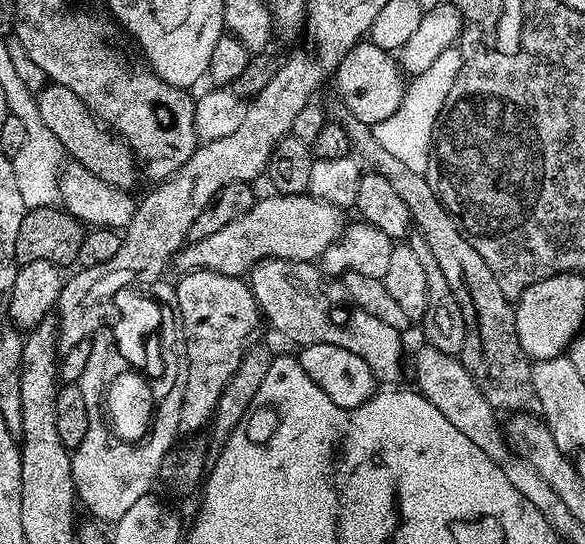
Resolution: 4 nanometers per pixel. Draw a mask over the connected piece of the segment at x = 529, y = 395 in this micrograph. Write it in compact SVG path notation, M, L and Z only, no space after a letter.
M343 106L331 109L331 119L340 124L350 134L350 142L355 155L365 165L371 166L382 174L388 182L393 183L394 190L402 197L402 202L410 206L413 225L426 238L426 246L434 254L442 275L450 290L454 290L454 298L458 298L458 306L462 306L462 318L466 318L466 342L462 346L459 359L464 368L474 378L478 390L490 402L490 406L504 414L515 414L531 409L536 404L536 395L532 385L533 361L522 350L518 342L516 329L516 310L513 301L502 294L498 281L490 266L486 266L486 258L466 242L466 238L458 230L454 218L442 206L438 194L430 186L427 175L418 170L409 170L394 154L389 154L378 142L373 125L362 122L350 114Z

